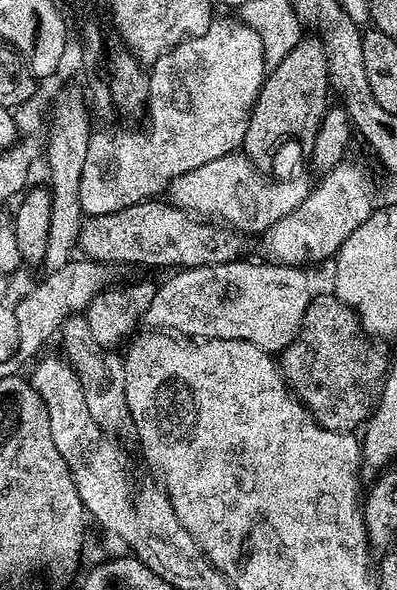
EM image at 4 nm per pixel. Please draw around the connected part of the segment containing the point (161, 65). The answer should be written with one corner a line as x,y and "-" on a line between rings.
218,17
216,20
212,21
210,27
207,28
207,32
204,32
201,36
195,36
194,38
189,38
183,43
179,43
178,46
171,48
165,55
159,56
157,62
152,64
151,69
148,71
149,75
149,104
147,107
147,119
149,118
149,123
146,124
142,130
101,130
99,129
96,132
93,132
89,136
89,143
87,144
87,160
83,163
83,176
79,176
79,204
81,205
81,213
85,216
92,216
95,214
106,214
107,212
117,212
119,208
127,208
131,204
139,204
140,202
147,202
153,199
156,199
158,196
164,195
161,194
170,189
172,187
173,182
179,176
183,176
187,172
191,172
195,168
201,167
202,164
211,164
211,160
219,160
219,156
227,156
228,154
234,153
244,143
245,141
245,133
247,132
247,124
249,123
249,117
253,115
253,105
255,104
255,100
259,96
259,92
261,91
261,85
265,82
265,76
267,73
267,67
264,62
264,50
263,43
259,38
258,32
255,32
254,28
249,28
247,24
243,21
238,20
236,17
232,18
221,18

